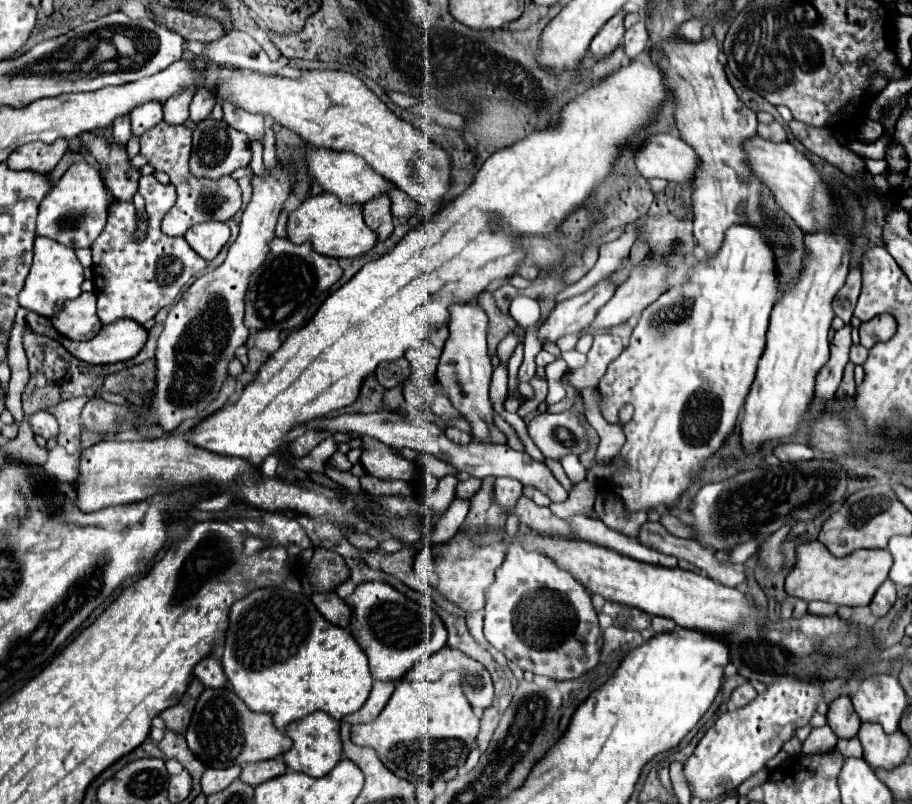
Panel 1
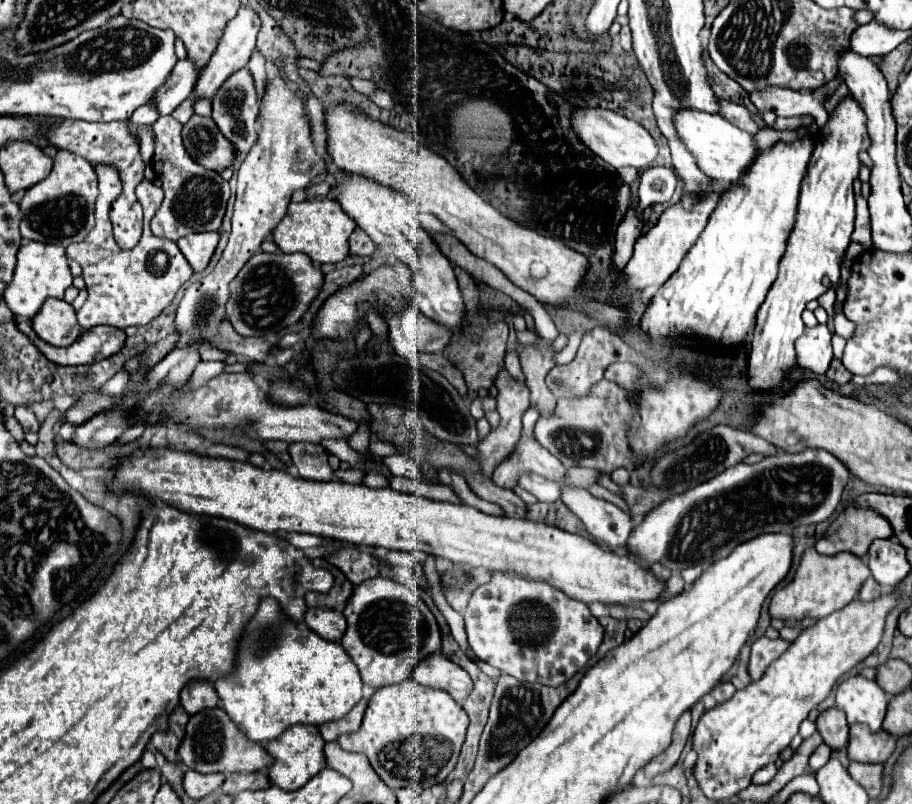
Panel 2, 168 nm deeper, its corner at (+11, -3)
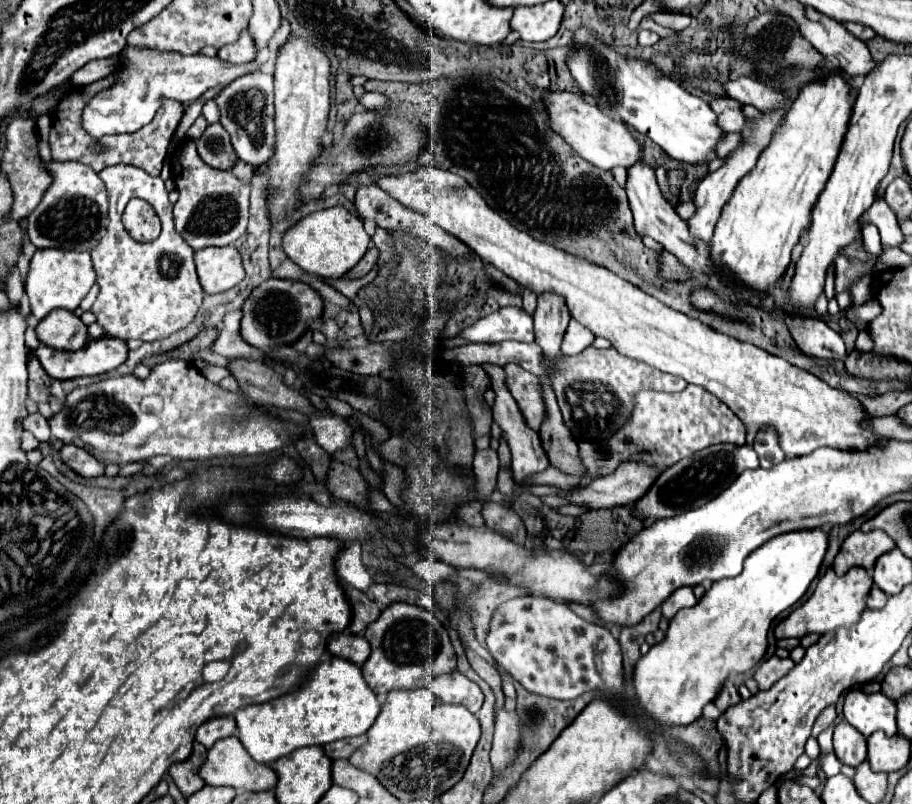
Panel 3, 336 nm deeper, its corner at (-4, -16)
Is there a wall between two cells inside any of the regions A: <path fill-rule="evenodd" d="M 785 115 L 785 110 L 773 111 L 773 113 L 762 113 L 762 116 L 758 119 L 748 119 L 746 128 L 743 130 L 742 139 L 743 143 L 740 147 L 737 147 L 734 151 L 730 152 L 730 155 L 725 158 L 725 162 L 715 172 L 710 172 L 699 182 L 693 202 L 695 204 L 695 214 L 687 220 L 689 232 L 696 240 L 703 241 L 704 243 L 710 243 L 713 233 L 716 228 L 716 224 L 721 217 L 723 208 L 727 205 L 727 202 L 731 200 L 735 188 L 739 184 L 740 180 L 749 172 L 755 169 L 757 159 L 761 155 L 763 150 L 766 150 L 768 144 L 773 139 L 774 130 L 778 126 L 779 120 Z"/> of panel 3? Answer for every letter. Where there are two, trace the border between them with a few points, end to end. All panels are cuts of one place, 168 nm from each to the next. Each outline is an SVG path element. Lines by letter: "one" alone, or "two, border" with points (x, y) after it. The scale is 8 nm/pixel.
A: one

